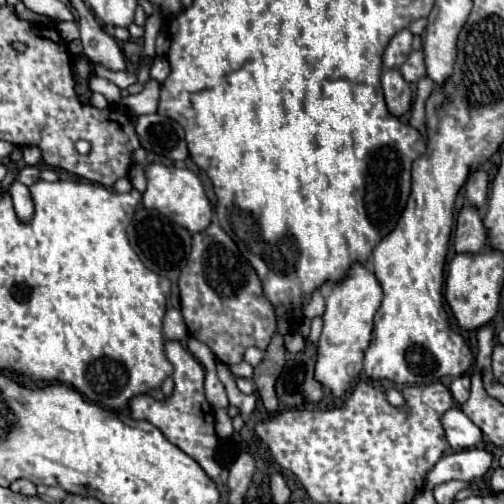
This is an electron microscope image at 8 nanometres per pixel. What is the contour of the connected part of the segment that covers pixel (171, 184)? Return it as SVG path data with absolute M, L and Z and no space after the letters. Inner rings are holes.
M153 162L145 168L145 178L147 188L142 194L142 205L145 208L159 210L179 226L185 226L189 232L201 232L209 226L213 210L205 196L203 184L199 184L197 174L187 168L169 168L159 162Z

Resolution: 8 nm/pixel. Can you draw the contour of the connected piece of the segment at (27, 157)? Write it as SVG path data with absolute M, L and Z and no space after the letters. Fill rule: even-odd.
M27 146L23 150L23 160L29 164L29 166L37 166L41 162L41 150L37 146Z

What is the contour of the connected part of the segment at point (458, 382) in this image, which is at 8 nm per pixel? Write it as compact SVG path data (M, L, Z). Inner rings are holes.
M459 376L451 382L451 394L459 404L463 404L469 398L469 384L471 384L469 376Z

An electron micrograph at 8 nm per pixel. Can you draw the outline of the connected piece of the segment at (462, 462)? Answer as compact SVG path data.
M469 448L453 452L443 456L437 462L437 466L427 474L425 488L433 490L437 484L449 480L463 480L463 482L481 480L489 468L491 468L491 454L487 450Z

